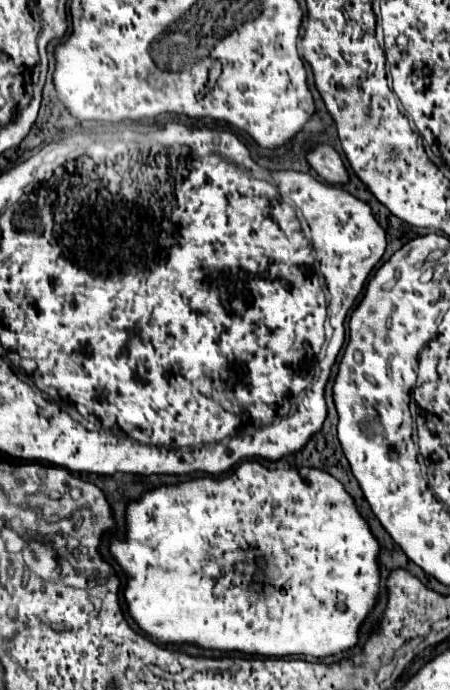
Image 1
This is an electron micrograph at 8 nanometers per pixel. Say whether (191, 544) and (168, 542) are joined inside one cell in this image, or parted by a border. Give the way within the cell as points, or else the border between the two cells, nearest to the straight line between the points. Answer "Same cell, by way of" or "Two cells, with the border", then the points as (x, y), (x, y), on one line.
Same cell, by way of (179, 539)

